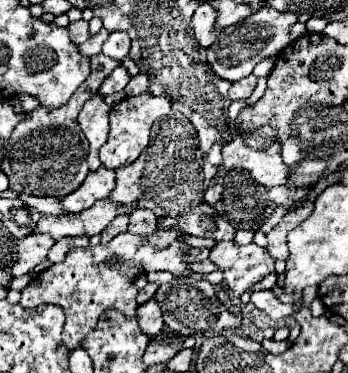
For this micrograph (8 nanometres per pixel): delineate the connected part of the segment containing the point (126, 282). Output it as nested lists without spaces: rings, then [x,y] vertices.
[[[158,228],[156,234],[146,238],[136,236],[132,232],[124,232],[106,244],[100,242],[98,246],[74,248],[70,250],[64,262],[52,264],[48,270],[32,278],[32,282],[22,290],[20,304],[24,308],[36,308],[40,304],[60,306],[66,316],[62,342],[68,350],[74,350],[80,346],[80,340],[94,328],[94,322],[104,310],[116,308],[128,318],[130,314],[136,314],[138,304],[134,296],[138,294],[138,290],[132,282],[140,274],[156,270],[166,270],[174,276],[192,274],[192,270],[188,270],[188,264],[184,262],[184,258],[190,256],[188,250],[190,248],[180,240],[178,230],[164,232],[162,228]]]

